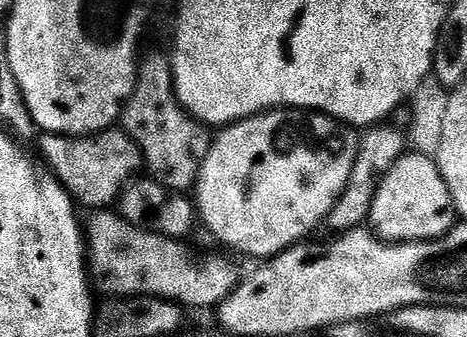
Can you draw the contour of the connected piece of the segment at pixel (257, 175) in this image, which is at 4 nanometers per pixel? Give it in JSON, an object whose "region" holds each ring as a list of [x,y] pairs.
{"region":[[[276,109],[264,111],[261,115],[253,115],[249,119],[243,119],[239,123],[230,124],[218,132],[212,138],[211,148],[205,157],[205,161],[199,170],[199,182],[193,188],[193,199],[197,204],[197,215],[203,223],[224,243],[227,247],[232,247],[235,251],[240,251],[243,255],[252,255],[255,261],[266,261],[279,255],[282,251],[296,246],[308,238],[307,235],[319,222],[326,220],[330,216],[333,205],[341,197],[345,185],[349,181],[349,173],[353,173],[355,164],[355,148],[357,146],[356,136],[351,136],[352,132],[346,126],[340,125],[330,115],[325,115],[317,111],[305,111],[302,109]]]}

